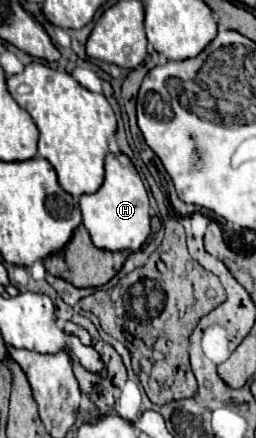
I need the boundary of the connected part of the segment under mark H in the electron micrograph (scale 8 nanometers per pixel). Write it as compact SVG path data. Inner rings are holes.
M124 154L106 156L106 178L98 192L80 196L82 224L92 236L96 248L102 250L140 250L150 236L150 202L148 192L134 168Z

